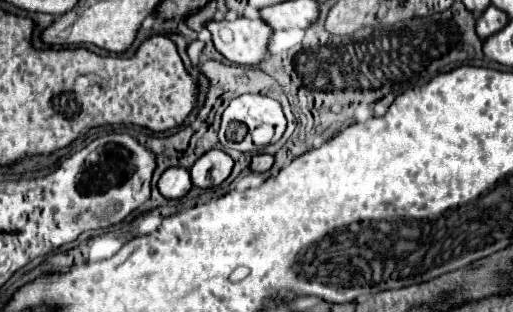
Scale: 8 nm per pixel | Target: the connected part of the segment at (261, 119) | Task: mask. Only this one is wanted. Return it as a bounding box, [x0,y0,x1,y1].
[218,95,286,151]

